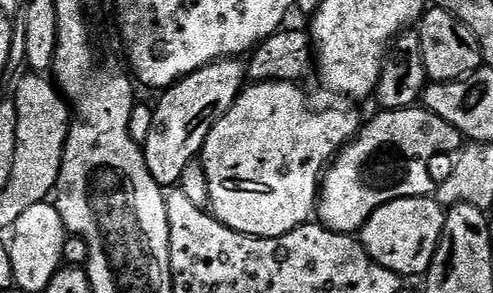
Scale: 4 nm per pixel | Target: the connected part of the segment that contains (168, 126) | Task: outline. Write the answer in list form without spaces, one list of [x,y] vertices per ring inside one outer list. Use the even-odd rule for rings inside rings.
[[[236,58],[220,59],[217,62],[210,63],[209,66],[203,66],[198,72],[187,74],[179,82],[175,82],[174,85],[167,87],[161,93],[164,95],[161,96],[160,103],[155,103],[152,111],[154,124],[150,124],[150,136],[142,143],[142,149],[150,176],[154,176],[154,180],[162,188],[175,187],[187,165],[201,157],[206,144],[206,136],[210,136],[214,124],[218,120],[222,120],[222,116],[226,116],[226,112],[232,107],[234,100],[240,95],[245,85],[245,63]]]

